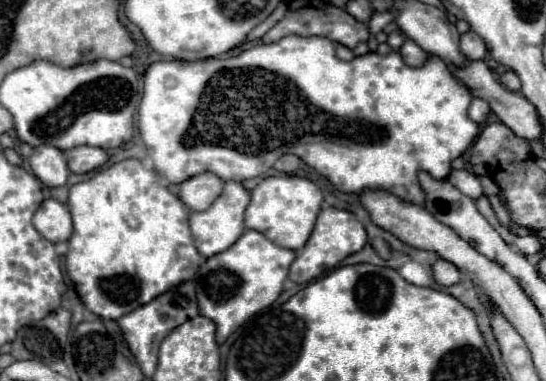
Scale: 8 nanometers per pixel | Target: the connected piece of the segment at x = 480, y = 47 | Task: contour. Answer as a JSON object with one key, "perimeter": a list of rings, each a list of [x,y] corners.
{"perimeter":[[[464,32],[460,36],[460,52],[468,60],[482,60],[486,56],[486,44],[476,32]]]}

